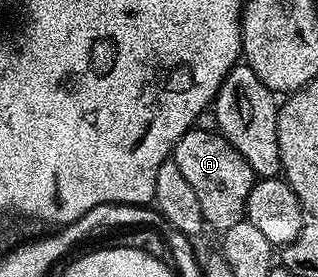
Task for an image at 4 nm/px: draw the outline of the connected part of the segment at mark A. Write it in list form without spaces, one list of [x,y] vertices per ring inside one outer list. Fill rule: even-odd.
[[[192,127],[179,142],[175,144],[173,154],[177,167],[185,175],[185,180],[193,187],[198,202],[201,203],[201,214],[208,226],[216,231],[233,227],[233,223],[244,220],[247,211],[249,191],[257,180],[256,170],[244,159],[241,151],[233,147],[218,131],[210,133],[207,129]]]

